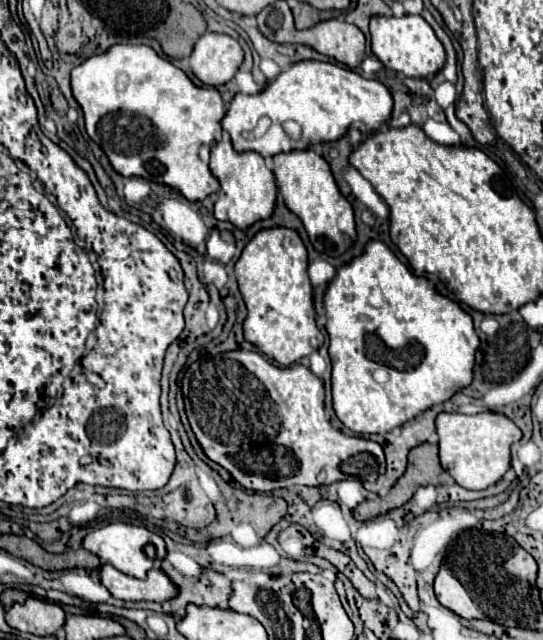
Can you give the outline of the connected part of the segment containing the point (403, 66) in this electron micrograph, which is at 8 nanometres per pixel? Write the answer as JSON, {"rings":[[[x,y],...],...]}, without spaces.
{"rings":[[[421,16],[371,18],[371,50],[387,70],[401,72],[407,78],[427,78],[445,66],[445,48],[431,26]]]}

